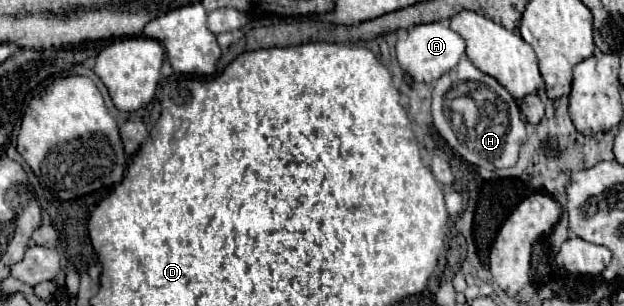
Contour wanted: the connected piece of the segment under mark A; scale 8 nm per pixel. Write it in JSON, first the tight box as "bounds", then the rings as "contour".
{"bounds":[397,23,465,83],"contour":[[[423,23],[409,29],[409,33],[397,43],[397,61],[415,81],[431,83],[437,81],[443,73],[451,71],[461,55],[465,53],[465,41],[459,33],[455,33],[449,25],[443,23]]]}

